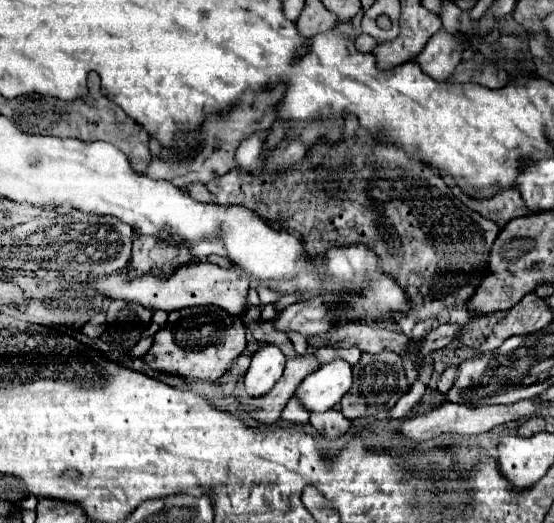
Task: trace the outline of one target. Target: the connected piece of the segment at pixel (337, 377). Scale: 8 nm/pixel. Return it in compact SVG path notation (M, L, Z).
M333 360L309 374L295 390L295 398L309 412L327 412L339 404L343 394L351 388L351 382L351 366L345 360Z

